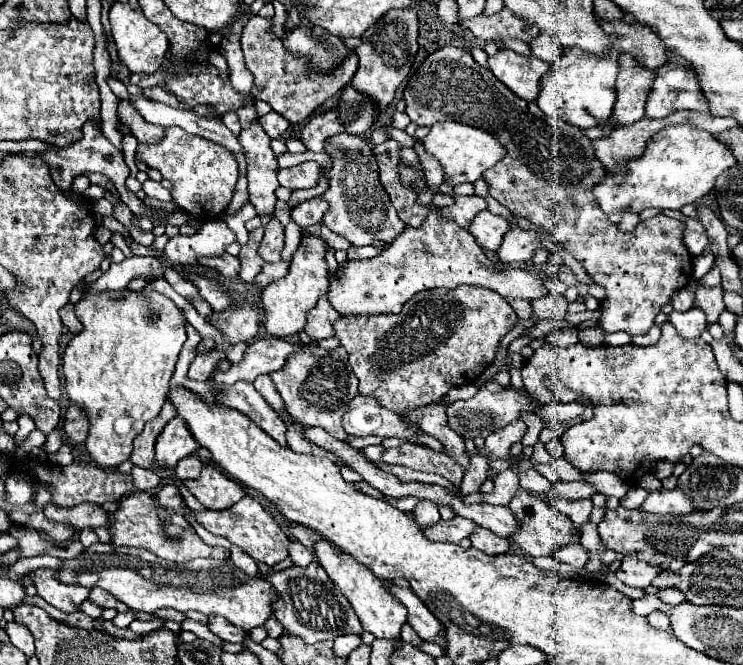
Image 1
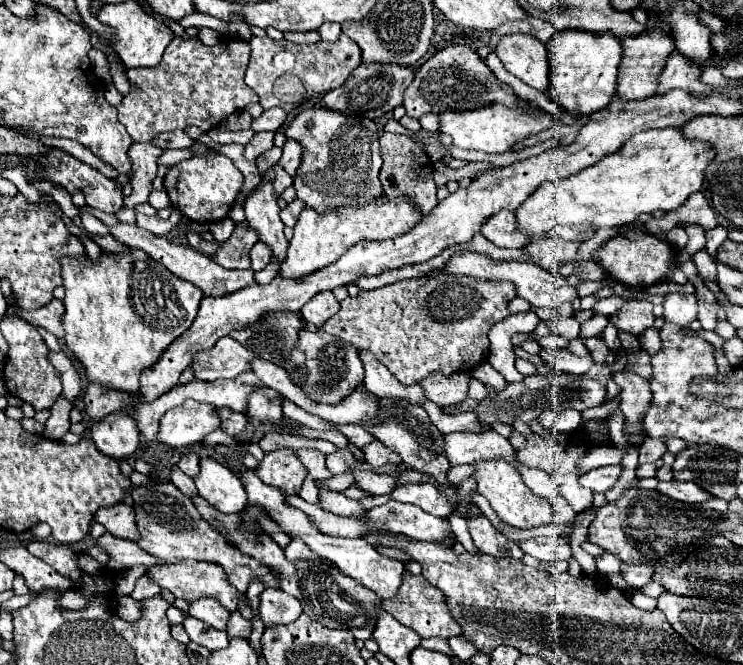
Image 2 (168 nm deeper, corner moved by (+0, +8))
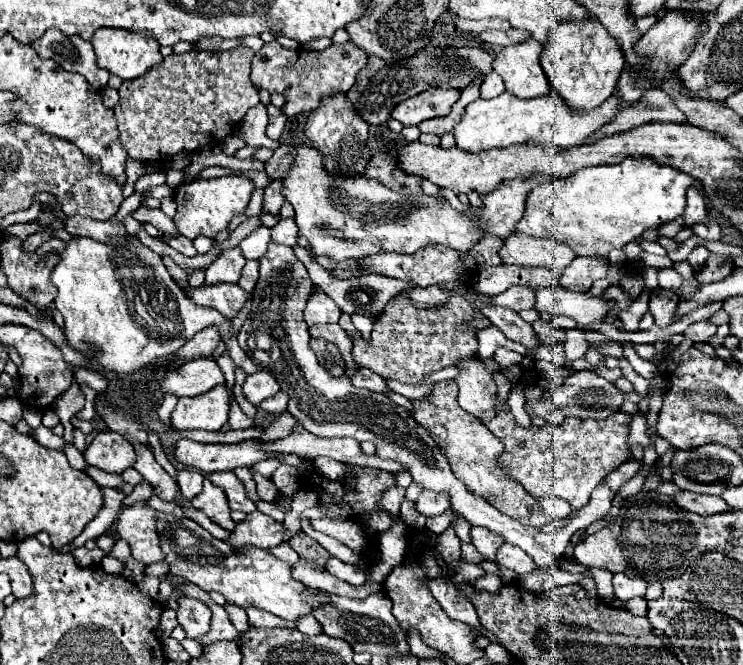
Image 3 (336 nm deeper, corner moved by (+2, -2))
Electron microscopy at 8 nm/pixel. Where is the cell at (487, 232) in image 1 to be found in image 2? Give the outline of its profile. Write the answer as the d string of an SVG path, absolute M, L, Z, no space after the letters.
M510 211L496 213L494 217L486 219L486 225L482 225L480 231L488 241L492 241L498 247L510 247L510 249L522 249L530 237L524 233L518 233L516 229L516 215Z

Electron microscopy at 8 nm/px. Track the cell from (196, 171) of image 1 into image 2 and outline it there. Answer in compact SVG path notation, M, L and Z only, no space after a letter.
M196 141L190 147L190 151L192 151L190 159L168 167L164 177L164 189L172 201L172 207L176 207L190 221L196 221L196 223L220 221L230 213L244 177L236 169L232 159L212 151L208 145L200 141Z

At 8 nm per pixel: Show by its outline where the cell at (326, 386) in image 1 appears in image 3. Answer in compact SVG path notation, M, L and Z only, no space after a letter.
M312 339L310 341L314 353L318 355L320 365L334 377L342 377L344 375L344 359L338 351L338 347L326 339Z

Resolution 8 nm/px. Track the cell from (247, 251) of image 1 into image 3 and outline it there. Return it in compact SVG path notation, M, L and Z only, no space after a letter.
M230 249L222 253L208 269L206 269L206 285L216 285L216 283L238 283L240 271L244 267L246 259L242 257L242 251Z

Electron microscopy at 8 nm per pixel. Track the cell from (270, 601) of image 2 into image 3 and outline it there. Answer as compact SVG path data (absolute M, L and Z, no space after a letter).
M302 617L300 621L296 621L296 627L302 631L302 633L308 633L308 635L320 635L322 633L322 625L314 619L314 617Z

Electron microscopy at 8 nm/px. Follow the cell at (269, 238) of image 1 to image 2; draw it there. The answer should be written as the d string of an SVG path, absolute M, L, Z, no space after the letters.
M258 241L252 251L250 251L250 259L252 259L252 269L254 271L260 271L268 265L268 261L272 259L270 257L270 249L266 249L266 245L262 245L262 241Z

